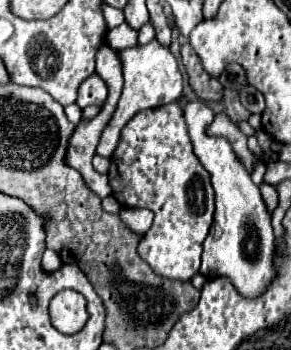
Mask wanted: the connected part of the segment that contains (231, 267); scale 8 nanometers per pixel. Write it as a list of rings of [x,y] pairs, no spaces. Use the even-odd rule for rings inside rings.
[[[187,101],[183,105],[187,133],[193,145],[193,153],[201,161],[201,165],[209,171],[211,183],[215,189],[215,221],[211,231],[203,243],[203,257],[201,257],[201,273],[205,277],[219,277],[225,275],[233,281],[233,285],[245,297],[257,297],[267,289],[271,283],[275,269],[273,269],[273,227],[271,227],[271,213],[267,211],[259,187],[251,181],[251,173],[235,155],[231,143],[225,137],[213,135],[209,137],[205,129],[213,121],[213,111],[201,101]]]

